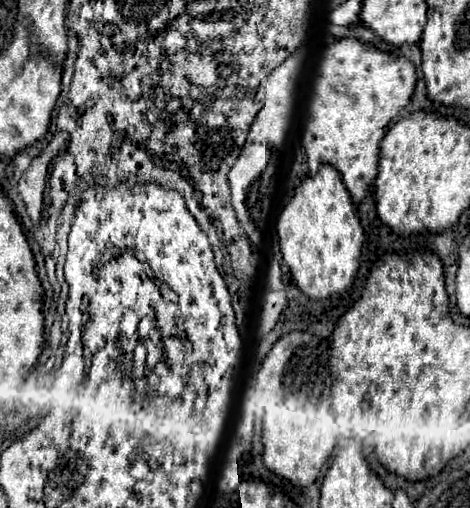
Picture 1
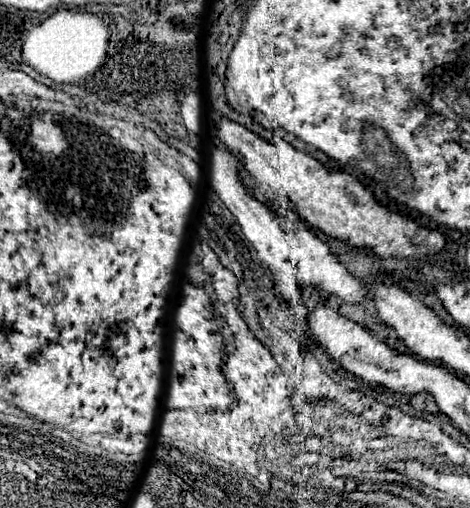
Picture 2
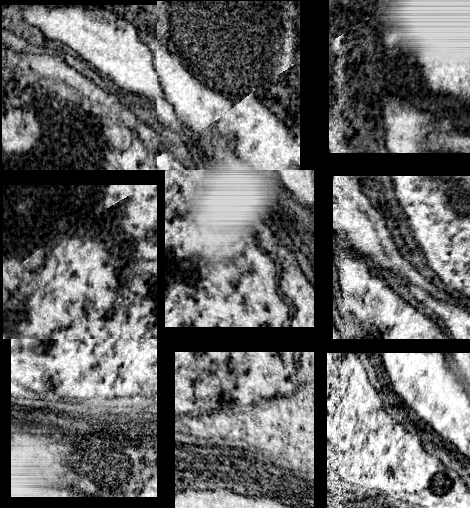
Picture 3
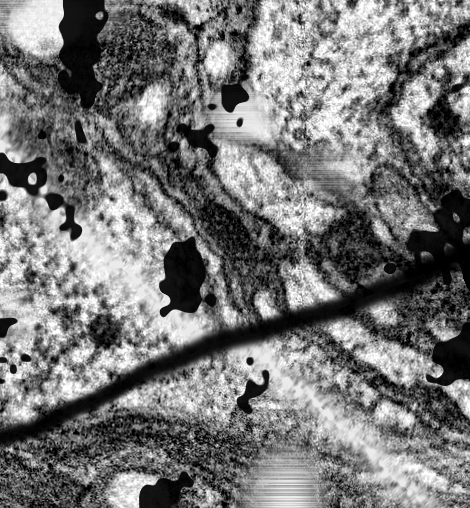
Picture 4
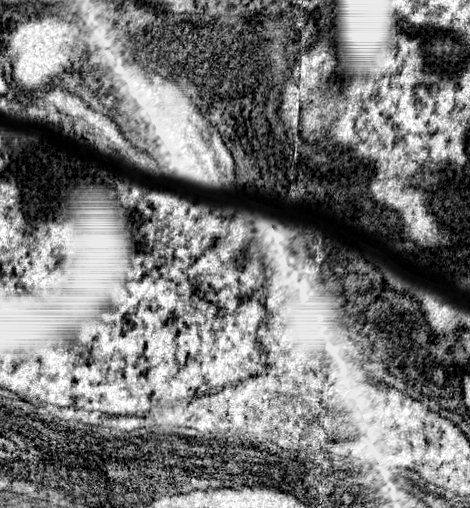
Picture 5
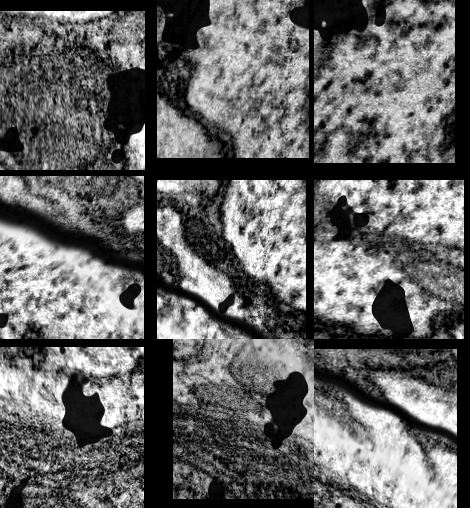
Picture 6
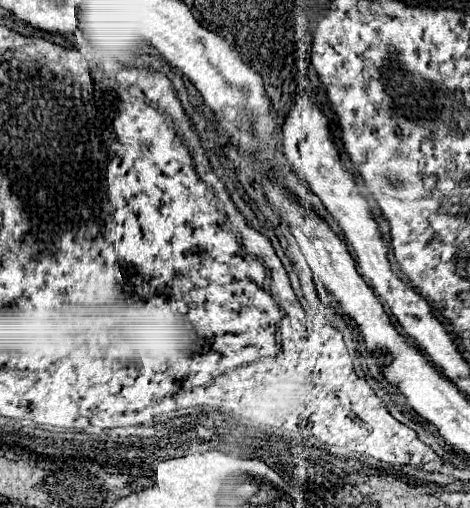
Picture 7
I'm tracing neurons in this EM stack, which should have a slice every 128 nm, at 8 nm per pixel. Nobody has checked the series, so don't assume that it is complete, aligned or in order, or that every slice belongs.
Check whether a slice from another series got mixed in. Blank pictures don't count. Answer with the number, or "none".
1

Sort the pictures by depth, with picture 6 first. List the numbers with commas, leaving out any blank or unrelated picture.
6, 4, 2, 5, 3, 7

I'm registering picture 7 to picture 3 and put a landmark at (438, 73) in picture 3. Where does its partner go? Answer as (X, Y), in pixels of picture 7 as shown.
(401, 102)

